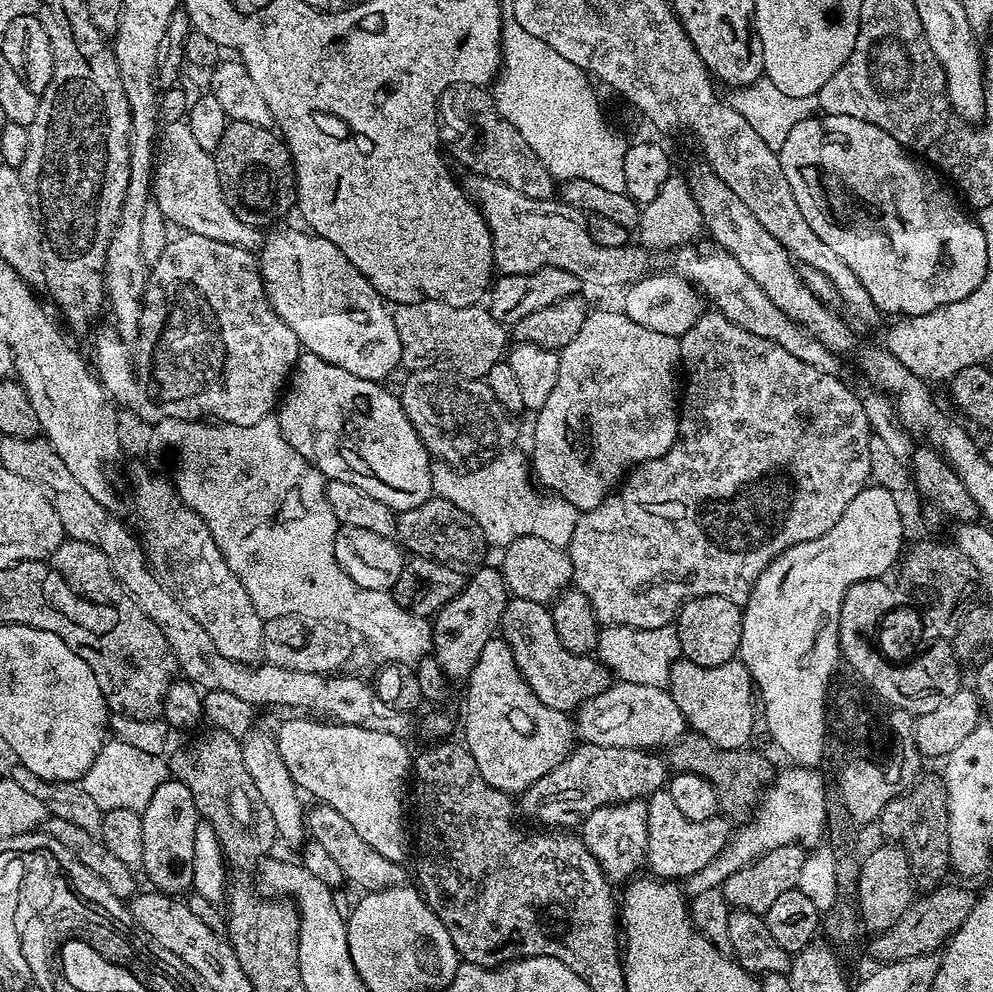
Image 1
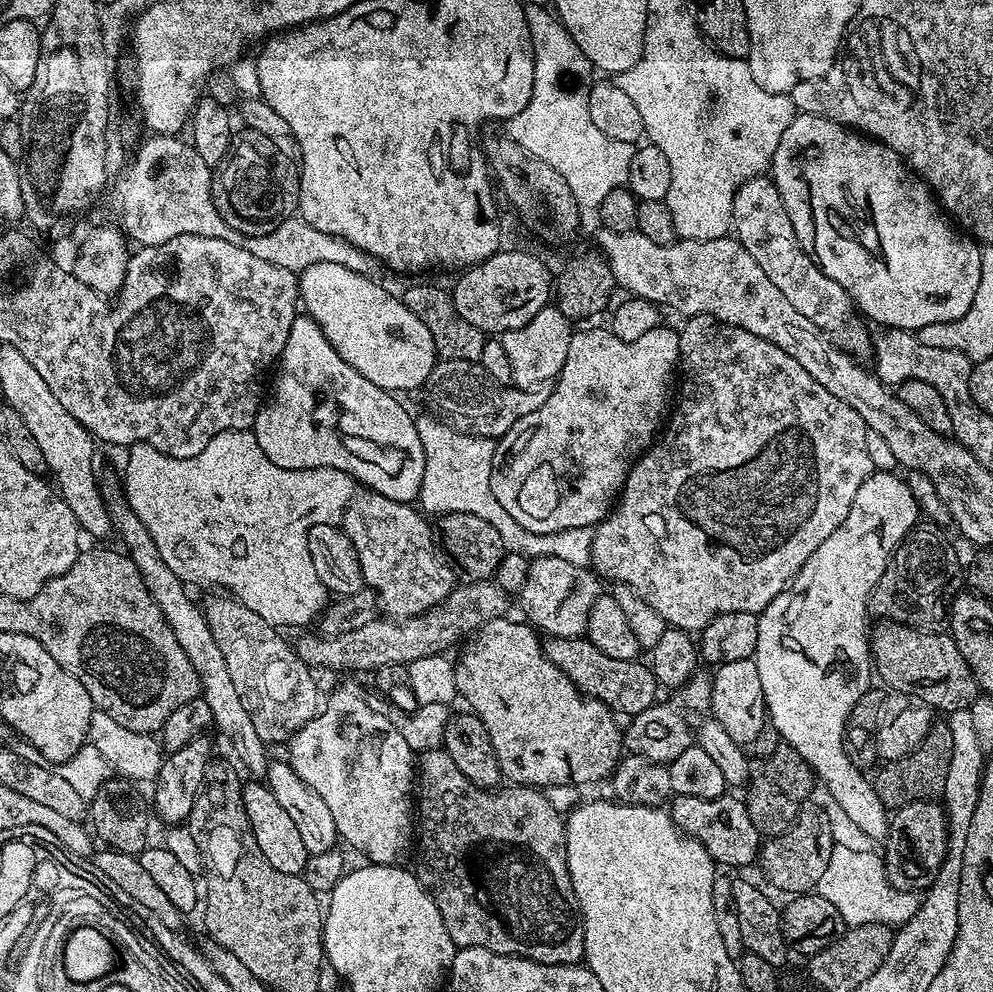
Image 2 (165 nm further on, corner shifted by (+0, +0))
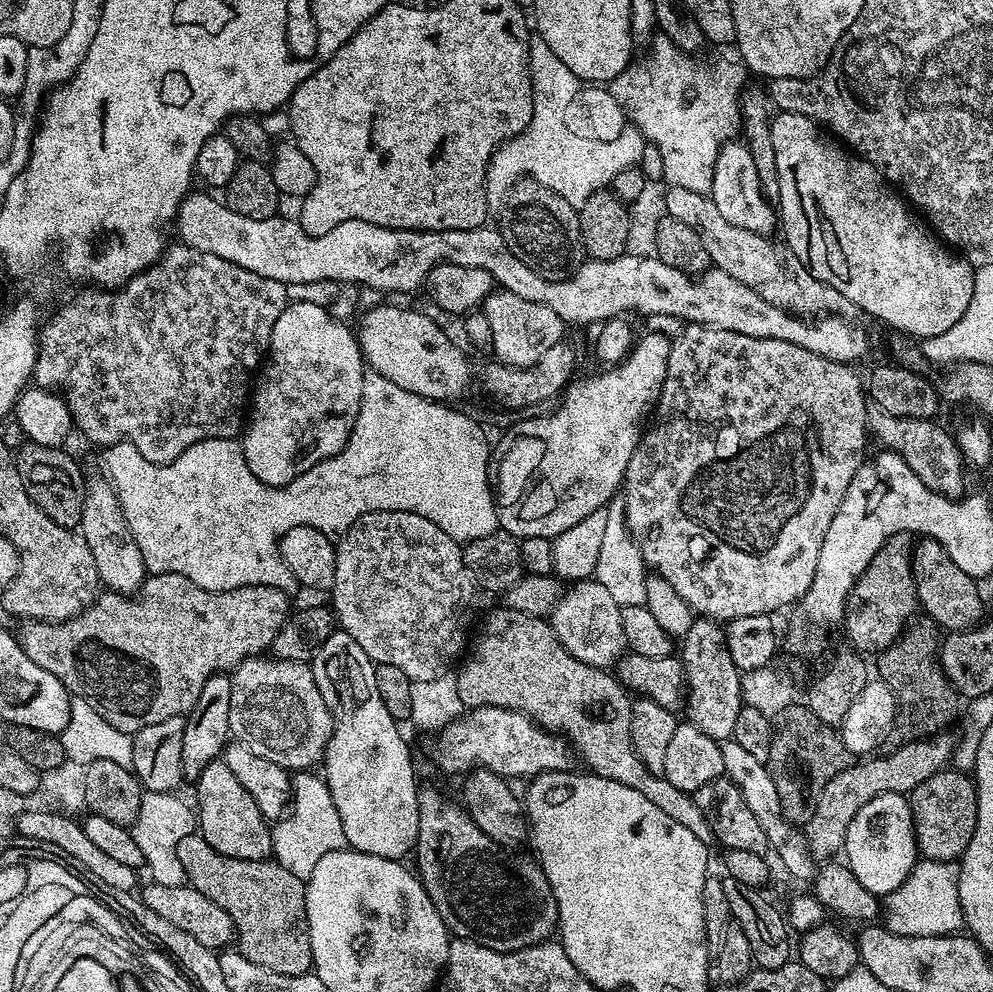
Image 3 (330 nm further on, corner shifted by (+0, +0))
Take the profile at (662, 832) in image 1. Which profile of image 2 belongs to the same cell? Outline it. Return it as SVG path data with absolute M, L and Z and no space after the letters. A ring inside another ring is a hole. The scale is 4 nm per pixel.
M725 794L718 798L690 798L689 796L673 795L670 801L670 815L678 830L682 830L688 836L695 836L698 842L706 846L710 858L717 865L728 868L744 868L747 864L755 865L762 847L760 831L750 822L747 803L743 799L735 800L732 794Z

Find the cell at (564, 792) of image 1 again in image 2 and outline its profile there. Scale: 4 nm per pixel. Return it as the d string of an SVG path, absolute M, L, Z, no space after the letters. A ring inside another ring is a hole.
M697 670L675 693L676 700L657 702L652 707L642 710L642 714L631 717L622 732L622 744L631 755L645 756L659 764L671 764L682 750L693 747L694 728L680 712L707 713L712 699L712 677L704 670Z

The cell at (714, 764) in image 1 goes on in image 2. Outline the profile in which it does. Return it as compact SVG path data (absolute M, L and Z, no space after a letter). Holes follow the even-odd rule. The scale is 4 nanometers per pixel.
M787 746L781 747L772 756L757 759L751 765L746 785L746 803L750 822L754 822L761 837L780 836L796 821L796 815L811 797L808 795L812 792L812 784L812 768L794 749Z

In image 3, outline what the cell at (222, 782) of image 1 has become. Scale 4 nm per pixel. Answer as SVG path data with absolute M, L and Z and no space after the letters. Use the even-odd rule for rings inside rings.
M199 834L178 842L178 858L184 867L187 883L229 914L238 951L247 960L283 976L306 976L313 971L305 881L294 877L272 858L239 860L213 852Z

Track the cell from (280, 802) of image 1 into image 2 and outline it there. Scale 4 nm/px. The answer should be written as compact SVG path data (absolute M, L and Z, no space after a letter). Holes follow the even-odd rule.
M105 483L103 490L115 535L117 537L120 535L120 540L124 543L123 551L134 562L134 566L138 566L138 574L142 574L142 582L146 582L146 590L150 590L154 602L158 602L158 610L162 610L170 630L174 630L174 638L178 638L178 646L186 650L186 658L190 658L190 666L194 666L200 679L202 699L206 702L206 706L210 706L213 725L217 729L220 727L224 732L232 732L232 748L236 751L237 758L256 775L253 777L263 777L270 763L269 749L262 742L262 738L258 738L258 733L254 730L254 722L250 722L250 714L246 714L246 706L242 706L242 698L234 682L230 682L230 670L226 670L226 658L222 658L222 650L218 650L218 642L210 630L208 619L204 617L203 607L199 603L196 605L188 597L189 589L184 581L178 578L178 574L174 574L174 570L170 570L170 566L166 566L162 554L158 552L158 546L154 544L154 538L150 538L150 530L146 530L142 518L138 518L138 514L134 514L134 510L128 505L123 487L116 485L115 488L114 485Z

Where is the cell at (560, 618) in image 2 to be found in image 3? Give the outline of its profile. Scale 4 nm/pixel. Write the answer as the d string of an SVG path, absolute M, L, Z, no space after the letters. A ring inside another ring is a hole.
M596 579L581 580L573 583L572 588L563 593L554 606L550 623L558 642L578 662L586 662L595 668L611 669L620 663L620 657L625 655L628 643L626 634L622 632L621 603L613 598Z

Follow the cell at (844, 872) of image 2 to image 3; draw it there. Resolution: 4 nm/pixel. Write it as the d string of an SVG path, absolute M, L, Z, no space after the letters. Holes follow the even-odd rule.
M917 859L912 873L891 892L882 904L882 920L899 936L950 936L965 927L958 898L959 863L951 860Z

